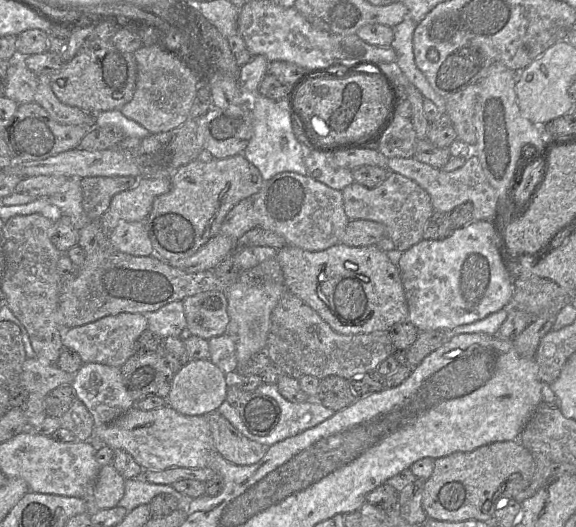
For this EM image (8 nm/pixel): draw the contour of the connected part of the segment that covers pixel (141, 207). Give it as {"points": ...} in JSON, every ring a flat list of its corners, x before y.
{"points":[[171,177,139,178,132,189,117,193,99,224,109,234,121,221,144,222,156,197,167,193,171,188]]}

